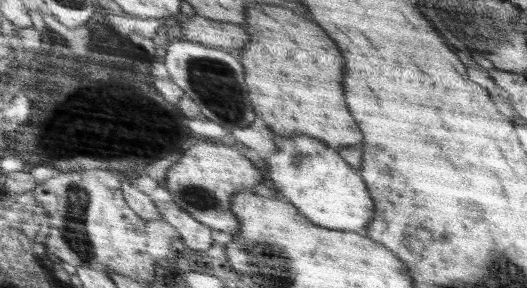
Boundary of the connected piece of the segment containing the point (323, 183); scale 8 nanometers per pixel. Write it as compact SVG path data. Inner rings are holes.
M275 134L273 140L281 150L269 154L265 164L277 199L290 202L309 222L331 230L359 232L369 224L376 212L366 184L333 148L303 134L293 138Z

